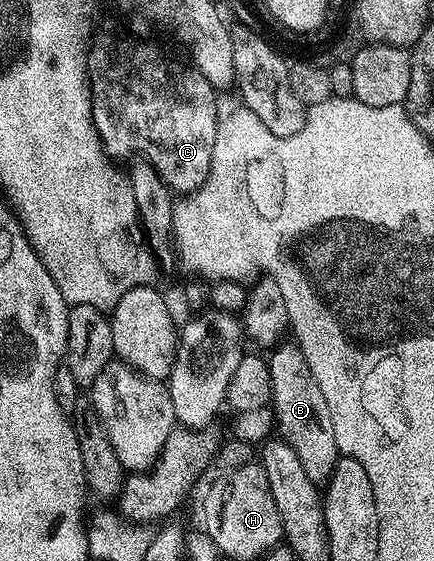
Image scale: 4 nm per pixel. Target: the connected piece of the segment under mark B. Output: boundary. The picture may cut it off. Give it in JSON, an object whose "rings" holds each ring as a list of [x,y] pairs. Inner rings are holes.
{"rings":[[[281,343],[267,354],[269,383],[271,385],[270,408],[274,414],[274,425],[279,436],[298,455],[306,475],[317,483],[327,482],[332,476],[340,449],[334,443],[334,423],[330,419],[330,407],[322,395],[322,387],[314,379],[306,363],[306,355],[295,343]]]}

